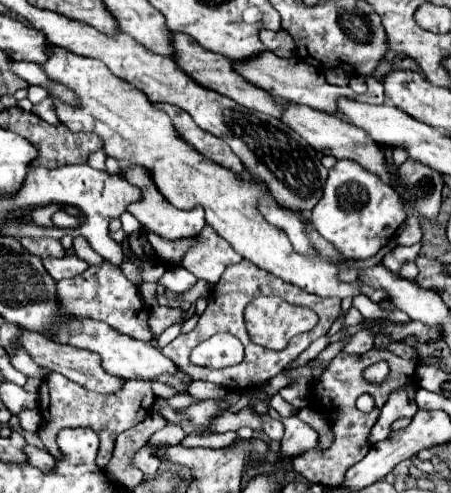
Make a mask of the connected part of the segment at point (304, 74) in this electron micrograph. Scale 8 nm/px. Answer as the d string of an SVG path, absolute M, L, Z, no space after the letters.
M271 51L261 53L261 57L255 57L253 61L245 61L243 65L235 65L235 69L247 77L247 81L251 81L253 85L259 85L261 89L265 89L269 95L273 95L279 101L285 103L297 103L297 105L309 105L311 109L323 111L323 113L331 113L337 115L337 99L347 97L353 101L361 101L361 103L371 103L371 105L381 105L385 103L385 91L383 85L375 79L372 75L364 75L365 82L367 83L367 93L357 95L353 93L349 87L335 87L331 83L327 83L323 71L313 69L311 65L305 65L305 61L297 59L281 59Z

